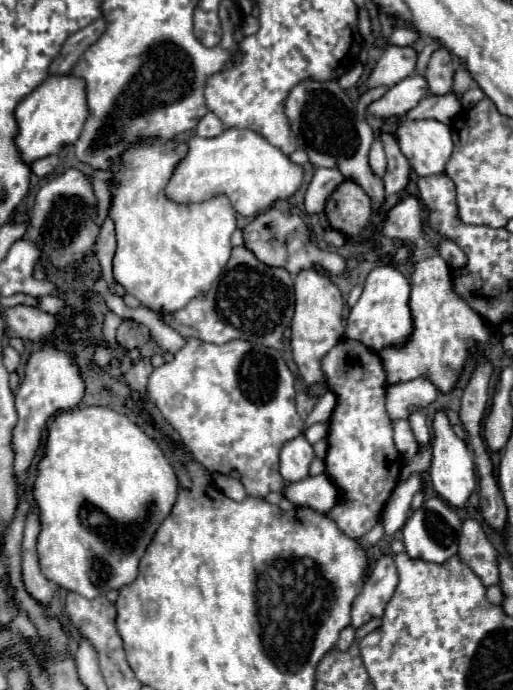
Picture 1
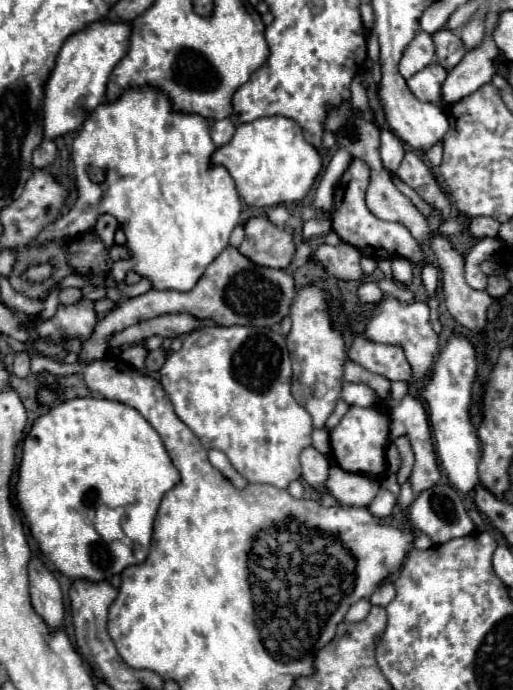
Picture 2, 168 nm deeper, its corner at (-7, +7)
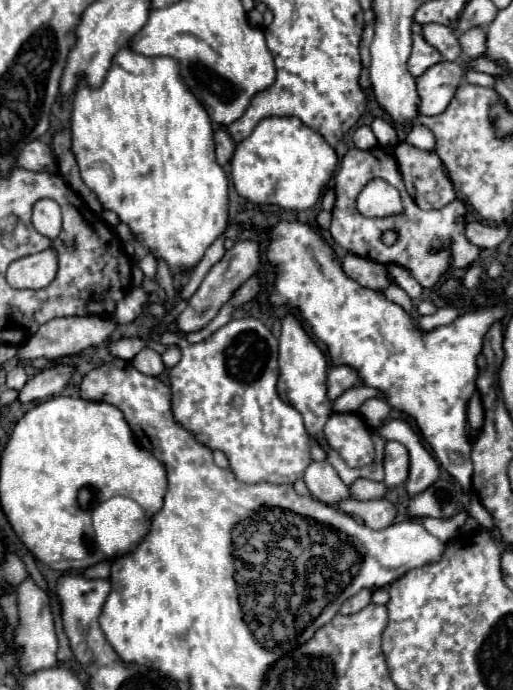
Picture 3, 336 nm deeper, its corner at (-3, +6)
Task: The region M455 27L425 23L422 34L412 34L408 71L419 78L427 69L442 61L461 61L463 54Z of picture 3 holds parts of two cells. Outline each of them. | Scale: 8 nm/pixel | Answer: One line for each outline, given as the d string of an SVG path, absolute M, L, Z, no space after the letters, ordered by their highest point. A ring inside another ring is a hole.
M425 23L422 26L422 34L425 41L441 53L443 61L452 62L463 59L459 32L455 27L440 23Z
M412 34L412 48L407 65L413 77L419 78L431 66L442 61L441 53L425 41L423 34Z

